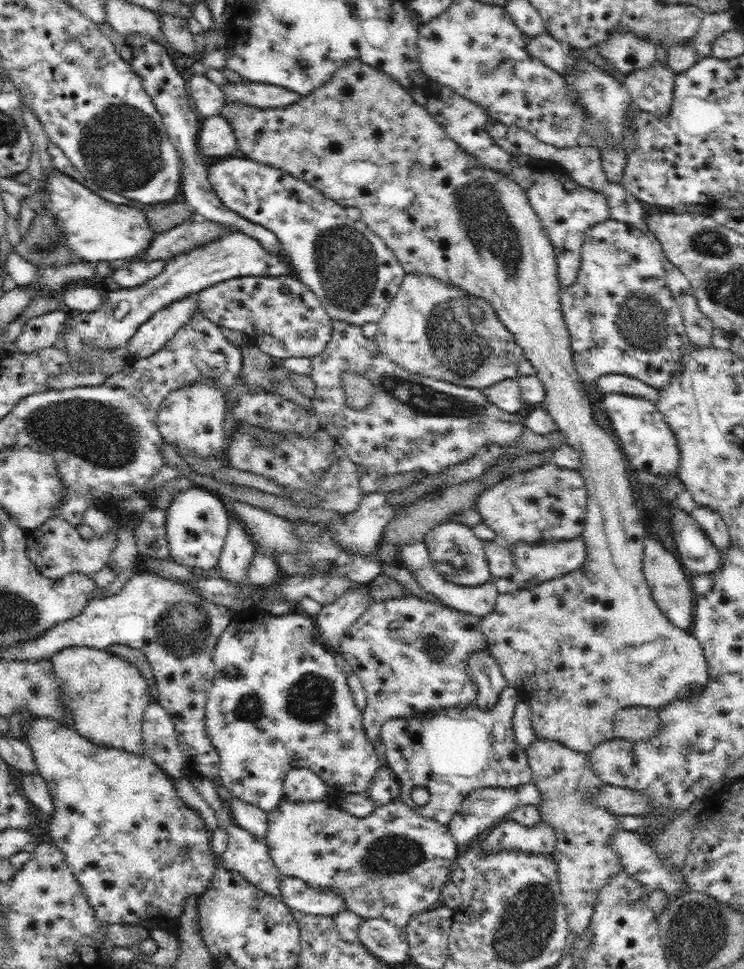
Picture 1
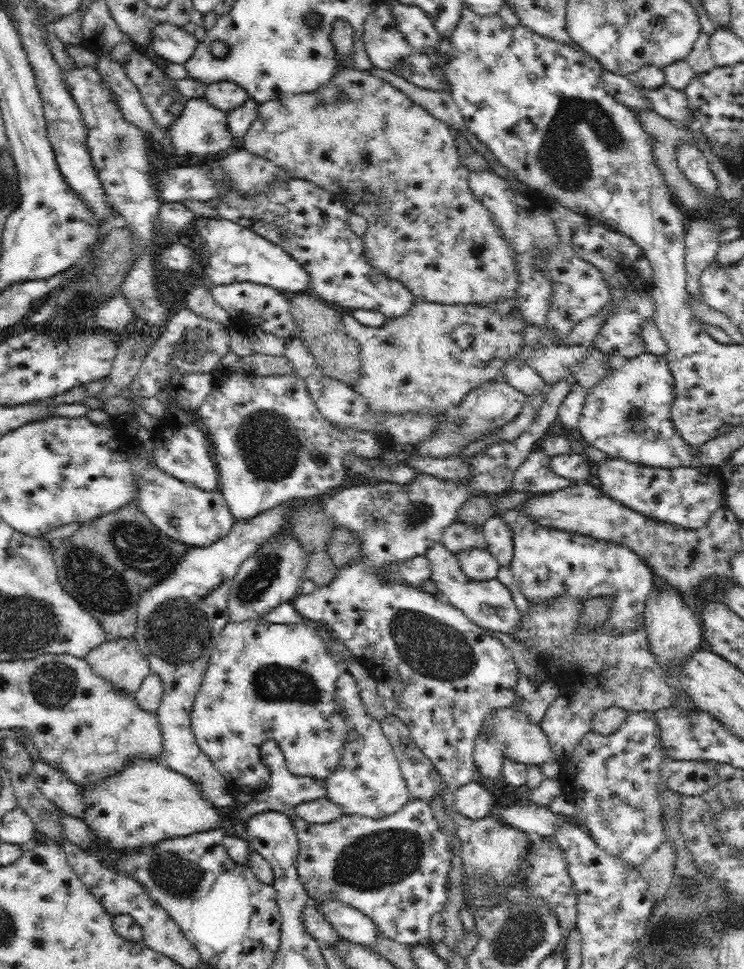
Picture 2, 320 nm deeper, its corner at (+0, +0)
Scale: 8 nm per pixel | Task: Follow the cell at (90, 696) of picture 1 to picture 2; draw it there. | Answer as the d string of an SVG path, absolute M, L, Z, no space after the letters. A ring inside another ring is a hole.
M134 636L107 640L92 648L84 659L96 675L128 694L134 694L150 673L148 659L140 653Z

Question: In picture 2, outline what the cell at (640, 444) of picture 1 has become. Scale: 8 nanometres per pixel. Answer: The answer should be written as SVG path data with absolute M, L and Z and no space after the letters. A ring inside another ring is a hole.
M642 353L624 360L604 380L586 390L580 434L590 446L600 448L610 458L653 467L690 467L696 464L691 447L676 432L670 418L676 398L674 387L675 379L665 355Z

